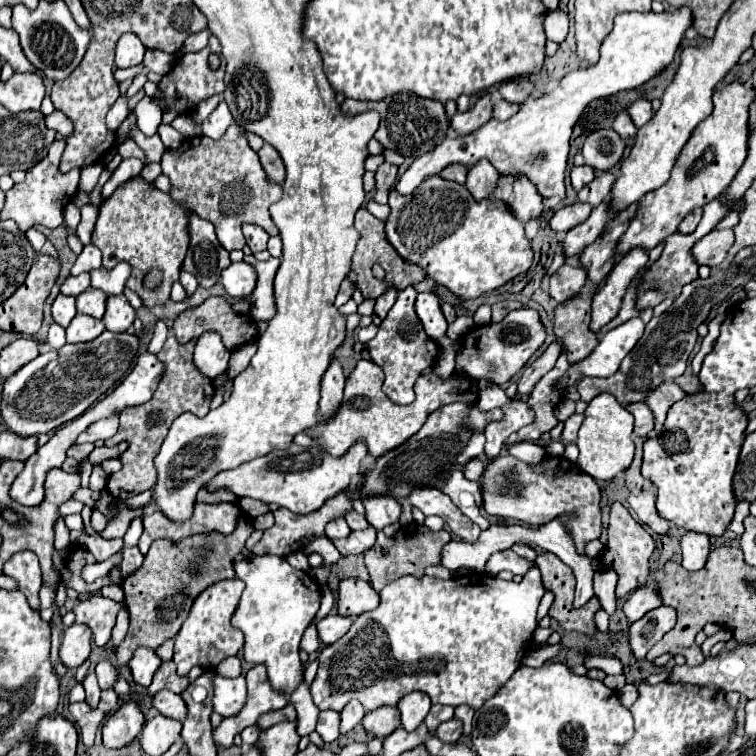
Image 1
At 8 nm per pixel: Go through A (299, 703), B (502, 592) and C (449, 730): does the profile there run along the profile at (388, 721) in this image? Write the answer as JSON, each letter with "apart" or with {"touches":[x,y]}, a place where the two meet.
{"A":"apart","B":{"touches":[382,705]},"C":"apart"}

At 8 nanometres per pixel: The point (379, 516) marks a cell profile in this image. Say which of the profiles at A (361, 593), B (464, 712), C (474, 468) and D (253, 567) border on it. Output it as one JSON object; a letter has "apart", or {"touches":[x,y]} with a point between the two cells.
{"A":"apart","B":"apart","C":"apart","D":"apart"}

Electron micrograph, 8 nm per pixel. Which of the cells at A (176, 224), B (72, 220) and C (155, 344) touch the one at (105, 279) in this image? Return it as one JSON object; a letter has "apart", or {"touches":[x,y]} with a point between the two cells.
{"A":{"touches":[118,263]},"B":"apart","C":"apart"}

